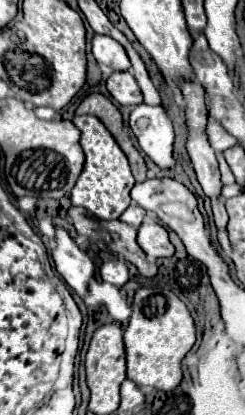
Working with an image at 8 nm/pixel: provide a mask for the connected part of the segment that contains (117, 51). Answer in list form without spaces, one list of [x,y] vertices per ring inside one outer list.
[[[93,36],[93,56],[99,64],[107,64],[111,66],[113,70],[129,70],[131,64],[129,64],[129,58],[125,54],[125,48],[109,38],[109,36]]]

